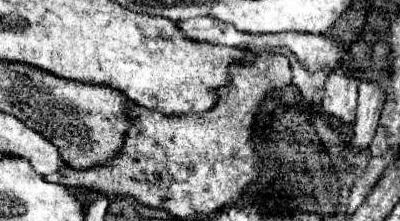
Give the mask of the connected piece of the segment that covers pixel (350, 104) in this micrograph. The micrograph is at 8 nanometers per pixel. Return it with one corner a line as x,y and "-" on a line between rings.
329,73
325,81
325,95
321,101
323,113
339,117
345,123
355,119
359,79
345,73

